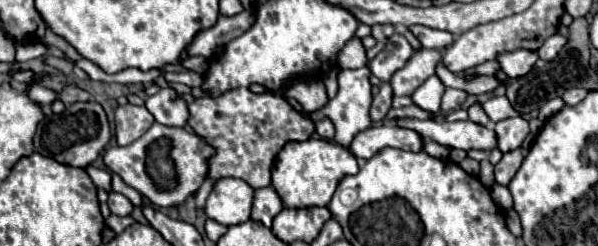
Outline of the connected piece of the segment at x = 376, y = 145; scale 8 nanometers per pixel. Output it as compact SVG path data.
M376 124L368 130L362 130L354 136L352 144L348 146L356 158L370 160L384 148L398 148L406 152L420 152L422 138L414 130L400 128L396 124Z

